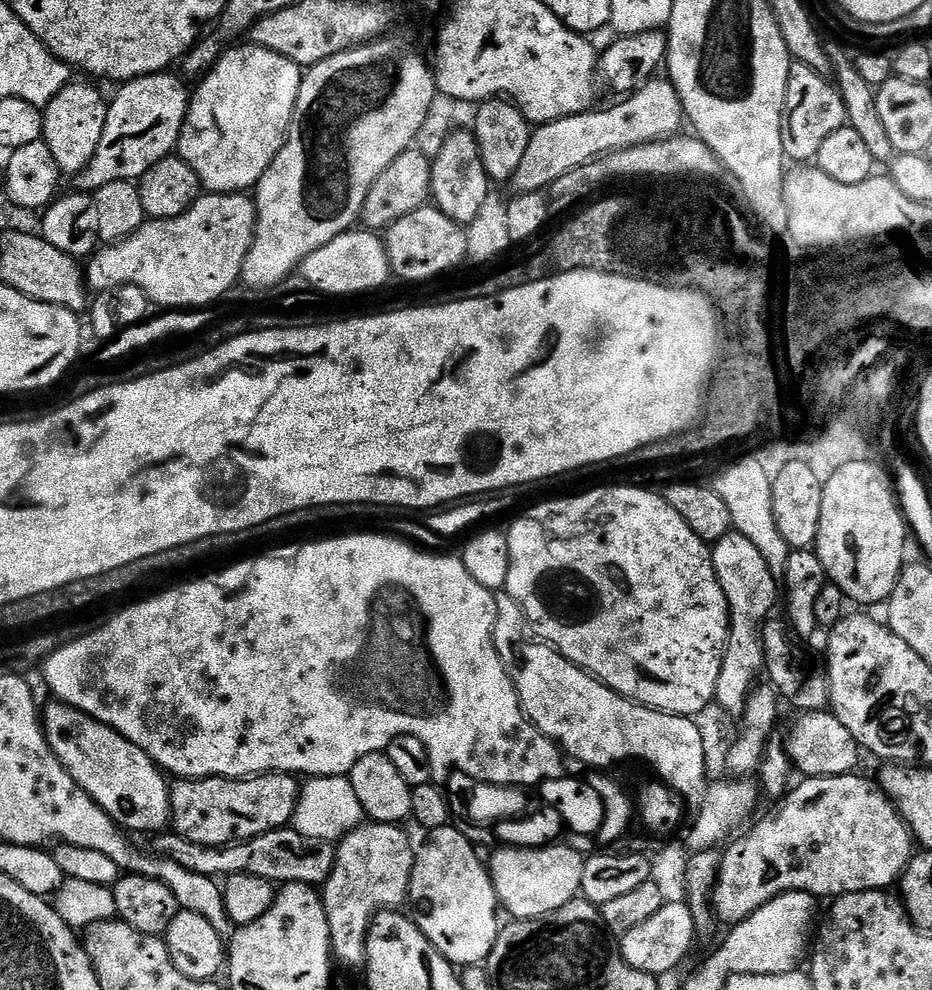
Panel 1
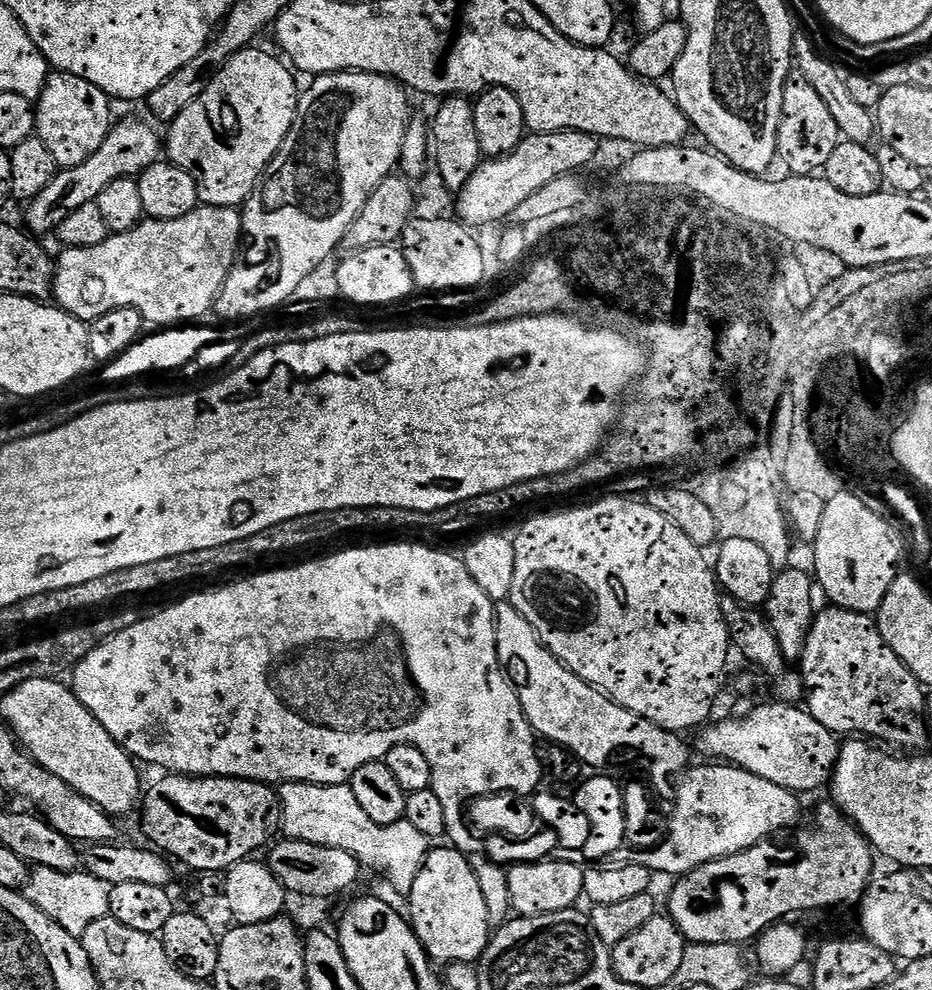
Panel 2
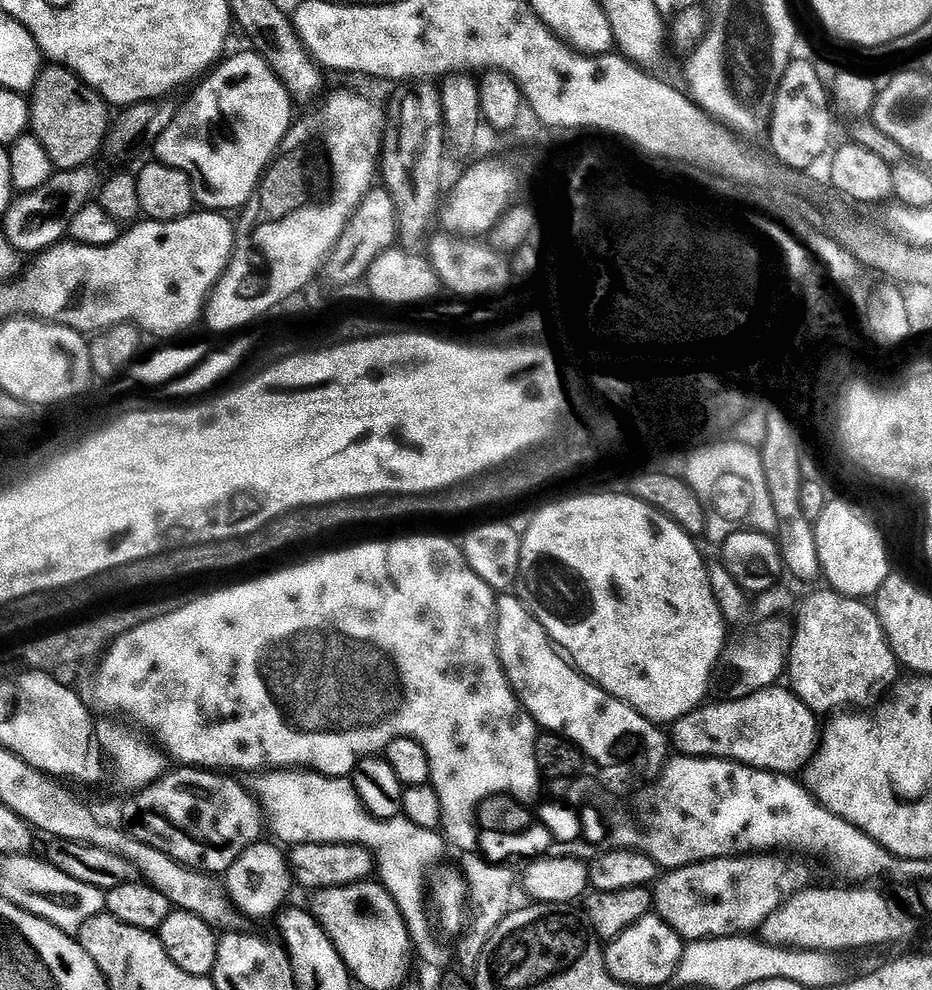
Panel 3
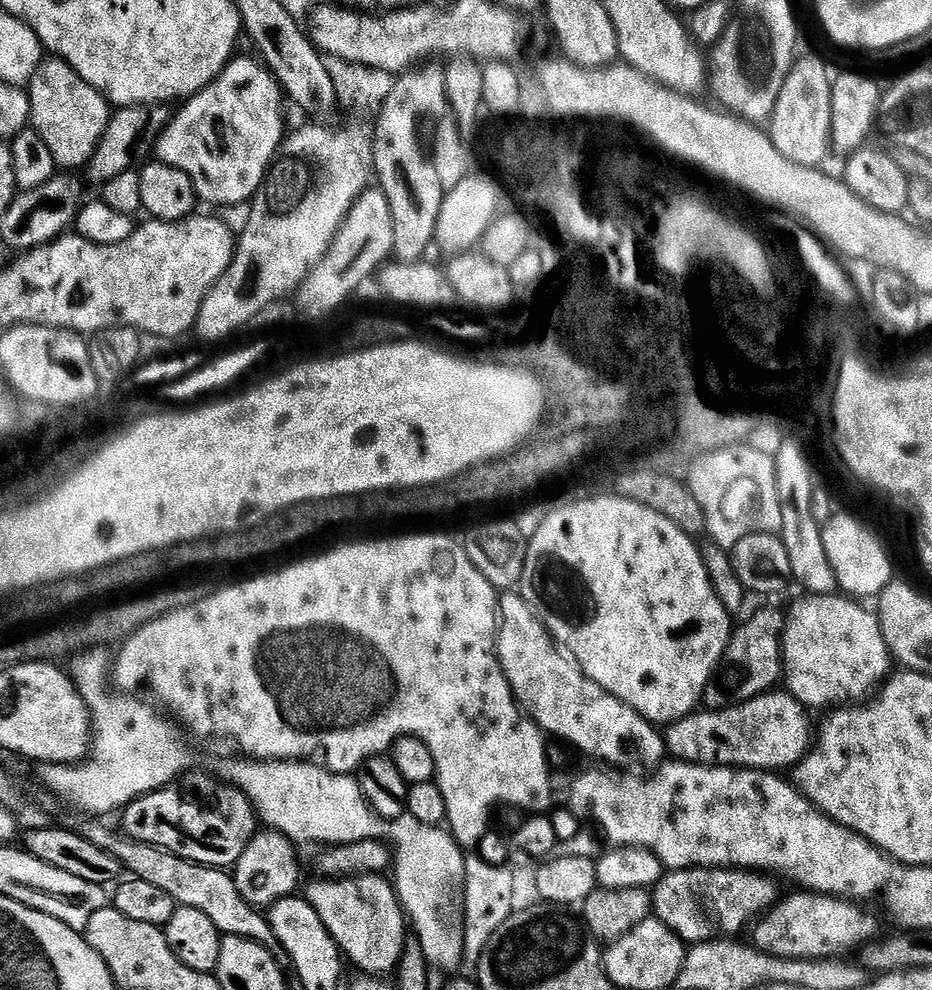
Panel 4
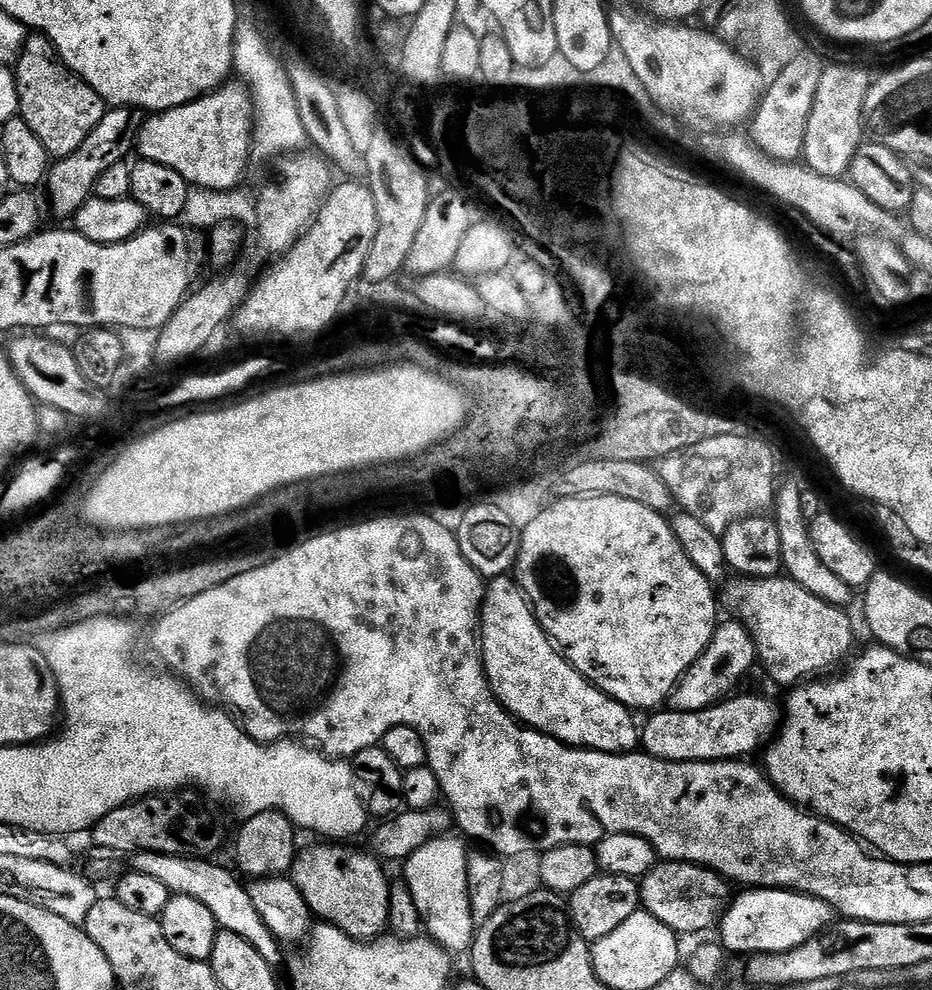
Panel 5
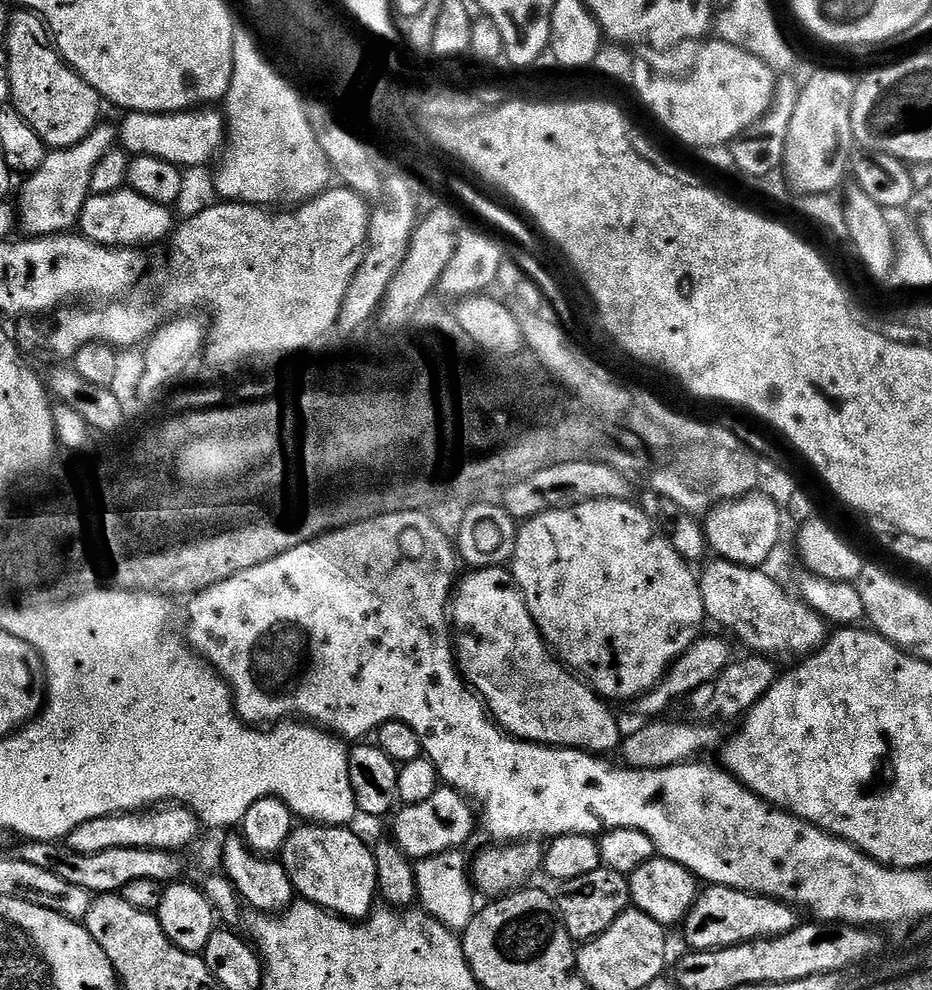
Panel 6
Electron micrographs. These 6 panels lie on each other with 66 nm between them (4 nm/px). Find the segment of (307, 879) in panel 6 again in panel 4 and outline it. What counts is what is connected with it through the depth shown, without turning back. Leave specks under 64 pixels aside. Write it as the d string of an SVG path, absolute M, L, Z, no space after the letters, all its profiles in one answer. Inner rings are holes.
M364 874L359 879L316 878L316 881L308 888L306 899L309 904L314 906L318 918L322 918L336 947L349 961L352 959L364 971L361 973L384 974L380 972L390 972L392 974L397 971L406 937L406 917L400 906L400 900L396 897L396 890L391 879L380 874Z

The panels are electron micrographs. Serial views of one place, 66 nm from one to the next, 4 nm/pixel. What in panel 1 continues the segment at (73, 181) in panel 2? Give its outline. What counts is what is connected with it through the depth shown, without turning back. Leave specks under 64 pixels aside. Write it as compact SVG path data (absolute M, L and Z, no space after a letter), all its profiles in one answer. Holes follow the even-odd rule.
M172 75L142 76L129 81L109 101L99 146L79 177L81 189L99 190L107 184L139 181L158 161L177 151L184 120L188 117L190 92L184 89L178 77Z

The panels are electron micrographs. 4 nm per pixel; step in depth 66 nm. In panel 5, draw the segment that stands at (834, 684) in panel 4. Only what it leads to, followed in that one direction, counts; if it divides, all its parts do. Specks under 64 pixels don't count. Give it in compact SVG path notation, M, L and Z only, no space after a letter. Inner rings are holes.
M775 576L770 579L736 578L726 590L726 602L734 611L737 619L746 626L755 640L756 652L761 665L768 670L769 676L780 686L792 688L811 681L817 676L833 671L836 664L851 655L854 644L854 628L845 609L822 602L809 591L787 576Z

